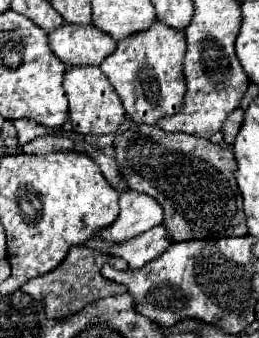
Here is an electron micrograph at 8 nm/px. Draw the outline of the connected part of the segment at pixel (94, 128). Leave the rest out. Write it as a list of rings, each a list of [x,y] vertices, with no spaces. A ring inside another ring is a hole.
[[[67,66],[63,74],[63,88],[69,98],[69,120],[75,132],[79,134],[109,134],[117,132],[119,124],[125,118],[125,110],[121,106],[115,88],[107,82],[107,76],[97,66]]]

